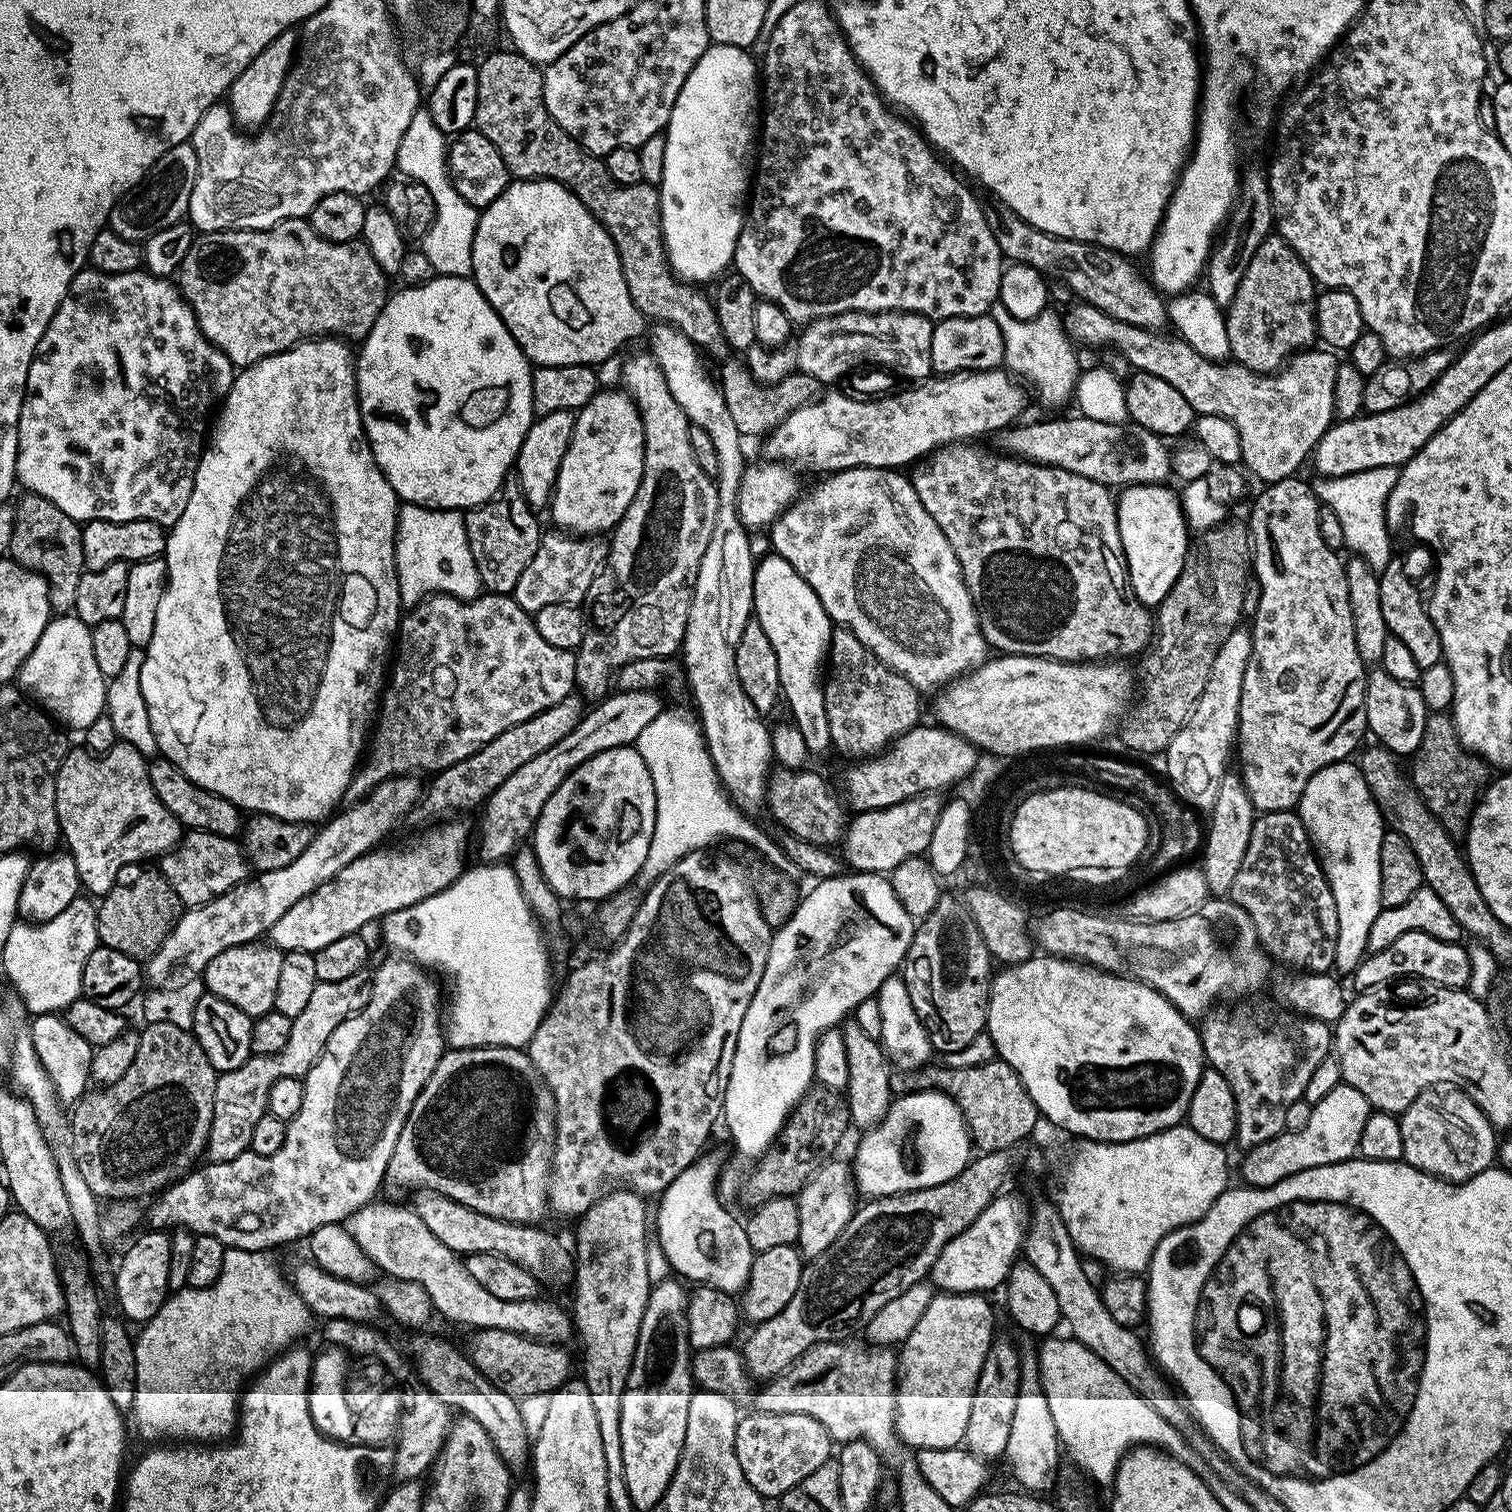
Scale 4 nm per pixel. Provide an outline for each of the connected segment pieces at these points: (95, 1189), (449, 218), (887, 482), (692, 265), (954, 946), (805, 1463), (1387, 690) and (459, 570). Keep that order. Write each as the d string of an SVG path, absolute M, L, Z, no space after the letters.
M158 1022L157 1024L149 1024L140 1032L140 1041L138 1042L138 1054L134 1054L134 1062L130 1062L130 1070L126 1070L126 1074L122 1074L122 1078L118 1078L113 1084L105 1084L97 1087L95 1090L89 1090L76 1101L70 1112L70 1143L72 1146L72 1157L78 1166L82 1179L86 1181L86 1186L90 1186L90 1190L101 1201L115 1202L122 1199L141 1198L140 1196L151 1197L153 1194L159 1193L168 1187L173 1180L181 1175L182 1170L187 1169L192 1159L196 1155L205 1151L208 1143L208 1127L212 1121L214 1114L214 1094L216 1093L216 1077L218 1073L216 1067L210 1062L210 1058L206 1058L206 1054L202 1050L202 1046L192 1035L191 1031L183 1029L182 1026L171 1025L170 1022Z
M426 110L416 112L398 146L395 171L401 177L422 182L434 198L436 217L422 237L422 250L426 258L430 258L436 273L441 276L471 277L478 209L470 206L470 202L458 194L452 182L448 170L448 146L445 132L434 126L432 115Z
M843 468L840 472L833 472L817 479L820 481L809 492L807 489L780 515L780 519L771 525L771 551L777 556L786 558L786 562L790 562L790 566L794 566L794 570L798 570L798 574L802 574L802 578L810 582L810 590L818 594L818 602L822 602L833 625L849 628L858 638L858 642L862 642L862 646L869 648L887 668L902 674L915 688L919 688L921 693L928 694L931 688L943 689L953 680L959 680L961 676L979 668L985 660L989 659L990 649L980 629L980 619L970 590L964 581L962 570L958 566L958 558L954 550L950 550L950 542L946 542L946 534L942 534L942 526L938 526L938 522L934 522L934 518L926 514L926 506L922 506L922 498L918 498L911 479L907 475L903 476L904 474L903 471L890 468Z
M712 44L698 58L694 70L686 78L682 90L676 99L674 110L668 119L666 129L666 166L662 170L662 178L658 185L660 190L660 213L662 214L662 234L664 235L664 248L668 252L668 264L672 271L682 280L687 280L697 286L707 285L707 280L715 281L729 271L736 255L738 234L744 228L746 205L750 199L750 189L754 183L754 165L758 160L758 64L752 61L751 51Z
M941 895L938 906L934 906L934 910L930 910L930 914L919 921L902 965L902 979L906 990L910 990L910 1002L914 1002L914 1010L927 1028L928 1037L937 1053L962 1050L985 1031L988 1022L988 993L992 991L993 975L992 955L986 950L986 942L982 942L982 934L963 899L959 895Z
M806 1414L751 1415L741 1415L734 1446L742 1474L746 1474L746 1482L754 1486L758 1495L765 1498L784 1496L786 1490L798 1486L802 1478L814 1474L822 1462L833 1459L834 1441L822 1422Z
M1372 670L1367 673L1368 685L1366 686L1366 698L1364 701L1366 702L1366 722L1368 723L1368 732L1370 736L1373 736L1375 743L1382 748L1390 749L1397 758L1408 758L1411 757L1412 753L1418 750L1418 746L1422 746L1422 730L1426 730L1426 722L1428 721L1428 713L1429 708L1426 702L1423 701L1423 696L1420 693L1419 687L1415 683L1412 684L1403 684L1402 681L1399 680L1396 676L1391 676L1388 672L1376 672L1380 670Z
M401 503L396 513L396 573L400 603L404 606L416 604L437 592L459 600L472 600L481 595L478 566L474 566L474 554L470 554L463 515L450 508L423 508L417 504Z

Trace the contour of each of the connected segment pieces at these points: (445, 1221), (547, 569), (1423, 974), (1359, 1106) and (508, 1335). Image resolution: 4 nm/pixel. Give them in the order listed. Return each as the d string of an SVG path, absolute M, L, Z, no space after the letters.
M435 1194L421 1195L421 1200L414 1204L415 1212L421 1216L426 1226L430 1226L438 1242L446 1242L450 1250L465 1257L474 1254L495 1254L505 1256L510 1262L522 1266L541 1285L553 1284L560 1288L563 1284L571 1285L574 1280L574 1252L570 1240L564 1236L555 1236L546 1232L542 1226L531 1224L512 1224L509 1220L499 1220L470 1210L445 1196Z
M560 530L551 531L545 531L541 535L538 550L534 550L534 558L530 558L530 566L522 570L522 578L518 578L510 594L518 602L518 606L522 606L522 610L529 614L542 610L542 606L579 605L596 575L608 562L608 544L600 541L603 539L581 538Z
M1425 932L1402 934L1402 938L1390 942L1390 946L1386 946L1386 950L1378 950L1365 955L1354 973L1357 989L1377 988L1380 984L1391 985L1401 978L1419 978L1430 984L1441 984L1443 988L1467 989L1470 978L1470 951L1467 947L1463 948L1462 945L1463 943L1454 940L1439 940Z
M1341 1082L1326 1094L1326 1098L1322 1098L1322 1102L1312 1105L1310 1122L1306 1122L1302 1130L1283 1131L1270 1142L1262 1142L1262 1146L1254 1146L1243 1153L1244 1161L1240 1164L1243 1183L1254 1188L1274 1186L1274 1182L1282 1182L1282 1178L1290 1178L1290 1174L1298 1174L1298 1170L1353 1159L1360 1147L1368 1115L1370 1106L1366 1098L1362 1098L1354 1086Z
M481 1328L471 1333L472 1341L466 1347L466 1355L480 1375L498 1386L506 1394L523 1398L523 1396L540 1396L551 1394L557 1388L563 1388L569 1383L568 1375L572 1372L572 1360L568 1357L567 1347L558 1344L546 1344L542 1340L531 1340L529 1336L519 1336L510 1330L490 1330Z

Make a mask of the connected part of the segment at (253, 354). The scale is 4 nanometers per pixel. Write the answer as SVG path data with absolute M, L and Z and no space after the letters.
M304 218L283 220L273 228L237 228L197 235L190 254L182 258L178 273L180 293L192 307L202 334L230 358L236 370L293 348L301 340L331 336L363 341L388 300L388 284L389 277L385 276L382 266L374 262L374 254L370 254L363 242L359 239L345 244L330 242L316 233Z

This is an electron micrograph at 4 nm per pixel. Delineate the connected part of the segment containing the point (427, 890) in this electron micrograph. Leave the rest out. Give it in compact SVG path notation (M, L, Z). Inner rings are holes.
M448 818L443 822L433 823L428 826L421 836L416 836L409 842L405 848L384 848L377 847L371 852L365 852L364 855L350 862L330 882L318 886L306 898L294 902L278 922L266 933L267 939L280 949L281 952L310 952L315 954L322 950L322 946L330 946L330 942L335 942L338 938L346 938L363 933L364 924L375 925L377 922L389 916L394 910L406 910L406 906L414 906L442 890L446 890L455 880L466 871L464 864L464 847L468 844L468 828L463 824L463 819Z

